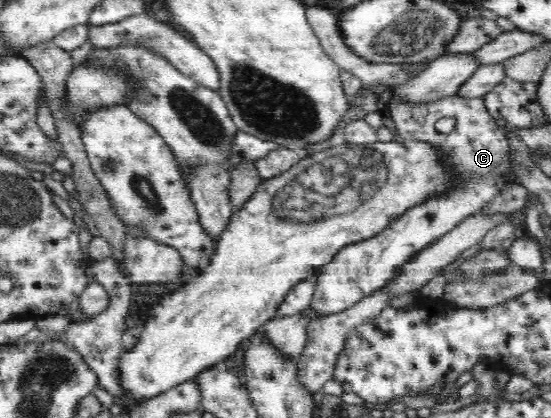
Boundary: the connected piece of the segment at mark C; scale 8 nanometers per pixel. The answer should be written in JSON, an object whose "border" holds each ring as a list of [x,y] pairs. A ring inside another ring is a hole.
{"border":[[[453,95],[421,106],[408,106],[406,102],[391,98],[386,120],[395,126],[397,140],[428,142],[442,150],[444,162],[453,168],[459,184],[447,194],[433,196],[399,217],[387,230],[345,246],[328,265],[317,273],[317,282],[311,301],[311,310],[319,315],[329,315],[351,308],[357,302],[375,293],[385,282],[391,281],[396,271],[413,259],[420,251],[453,230],[459,222],[481,211],[493,201],[508,183],[505,181],[508,139],[502,123],[495,120],[486,109],[482,98],[465,98]],[[447,116],[455,118],[454,129],[444,134],[435,129],[435,122]]]}

